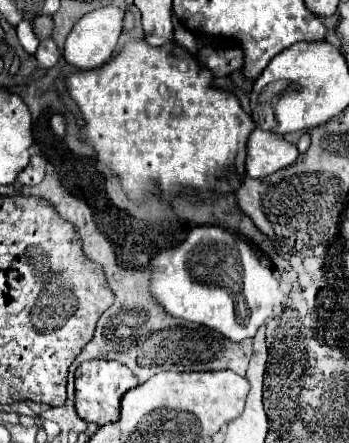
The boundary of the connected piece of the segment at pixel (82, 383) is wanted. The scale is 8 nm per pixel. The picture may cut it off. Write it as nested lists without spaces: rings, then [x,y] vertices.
[[[111,360],[83,362],[75,370],[75,408],[79,418],[83,418],[85,422],[93,422],[97,426],[117,422],[121,398],[127,390],[135,386],[137,386],[137,376],[129,372],[127,366],[121,366],[119,362],[111,362]]]

